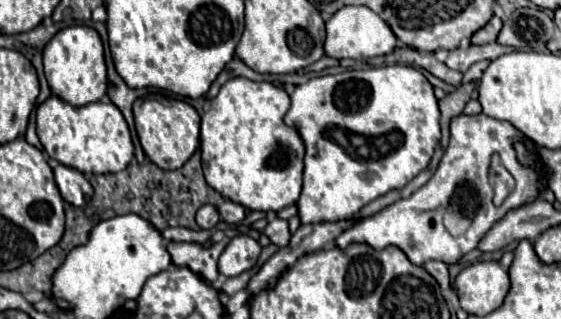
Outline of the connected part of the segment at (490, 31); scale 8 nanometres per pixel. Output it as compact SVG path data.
M492 16L492 20L480 28L474 36L472 36L472 44L484 44L484 42L494 42L498 38L502 30L502 20L498 16Z

